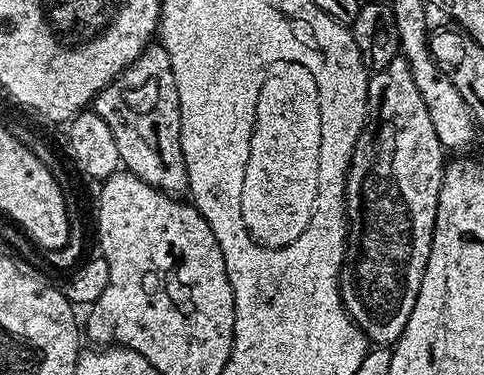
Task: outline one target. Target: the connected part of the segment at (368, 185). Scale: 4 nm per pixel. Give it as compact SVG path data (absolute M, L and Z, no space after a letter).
M394 59L385 69L370 76L372 123L366 124L361 138L355 143L345 176L347 244L339 282L341 302L345 304L349 318L365 332L365 340L377 347L389 347L397 342L407 327L407 319L411 319L411 311L415 311L415 299L431 255L439 191L447 164L447 150L439 135L435 135L431 115L427 115L419 91L413 93L413 101L409 101L411 77L409 64L403 59Z

